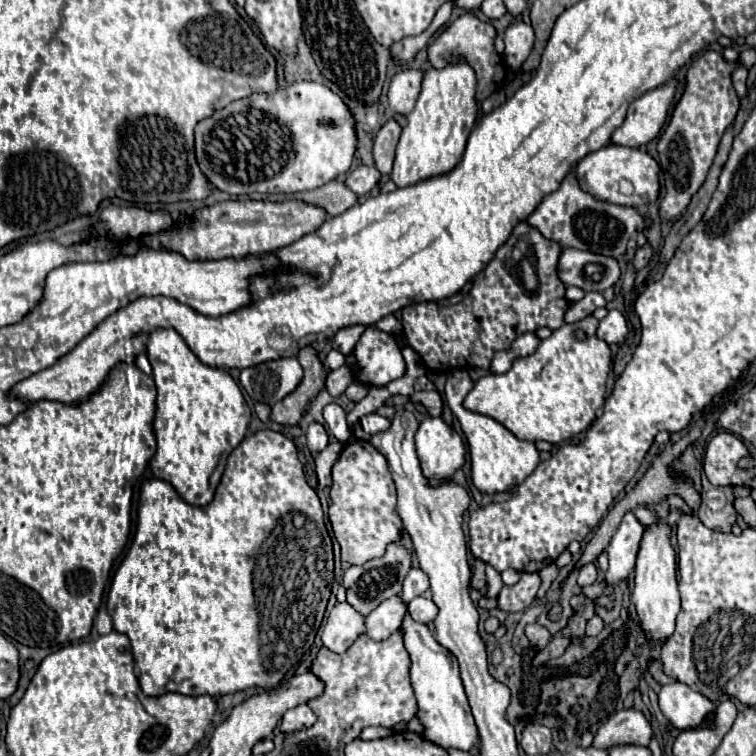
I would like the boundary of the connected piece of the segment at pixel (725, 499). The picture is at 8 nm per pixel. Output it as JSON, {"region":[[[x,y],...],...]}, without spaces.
{"region":[[[711,488],[705,490],[703,502],[699,508],[699,520],[711,528],[721,532],[731,532],[731,526],[735,524],[737,510],[733,506],[733,490],[731,488]]]}

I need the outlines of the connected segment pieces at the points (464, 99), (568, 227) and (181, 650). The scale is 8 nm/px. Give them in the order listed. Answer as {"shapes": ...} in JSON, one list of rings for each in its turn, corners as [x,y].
{"shapes":[[[[457,58],[443,68],[427,68],[421,82],[421,94],[413,112],[407,116],[407,126],[403,128],[401,140],[397,144],[395,166],[391,178],[397,186],[413,184],[413,180],[425,180],[433,172],[445,172],[457,164],[457,156],[465,150],[465,136],[475,126],[477,102],[475,102],[475,72],[463,60]]],[[[567,176],[559,190],[545,196],[543,202],[535,208],[535,212],[527,218],[531,226],[535,226],[545,238],[561,242],[561,246],[581,248],[613,258],[621,258],[629,238],[635,238],[637,228],[649,226],[649,218],[643,218],[635,208],[625,208],[617,204],[605,204],[601,200],[593,200],[587,192],[577,188],[577,180]]],[[[259,430],[255,434],[247,434],[245,440],[229,454],[221,482],[215,490],[213,500],[207,506],[187,504],[177,494],[177,490],[165,480],[151,478],[141,484],[139,504],[137,504],[137,528],[133,534],[133,542],[113,576],[111,590],[107,594],[107,612],[113,618],[113,628],[117,632],[127,634],[131,640],[133,658],[139,668],[139,684],[147,696],[161,696],[167,690],[167,692],[179,692],[187,696],[209,694],[217,698],[217,696],[241,692],[247,688],[277,686],[285,678],[285,674],[301,660],[301,656],[311,648],[315,640],[315,634],[319,630],[319,624],[323,620],[323,612],[329,600],[329,582],[325,574],[333,574],[333,546],[331,546],[329,532],[325,528],[319,496],[307,484],[303,466],[297,458],[297,446],[293,438],[287,438],[281,432]]]]}

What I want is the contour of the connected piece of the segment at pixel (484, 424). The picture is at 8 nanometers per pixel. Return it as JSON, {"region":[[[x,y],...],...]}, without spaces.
{"region":[[[453,370],[447,376],[445,396],[447,396],[447,402],[453,410],[453,414],[457,416],[463,432],[465,432],[465,438],[469,444],[469,454],[471,454],[471,464],[473,464],[473,484],[481,492],[487,492],[487,494],[507,492],[511,486],[521,484],[537,468],[539,452],[537,452],[533,442],[519,440],[497,420],[465,410],[463,400],[467,396],[467,392],[471,390],[471,386],[473,386],[473,382],[465,370]]]}

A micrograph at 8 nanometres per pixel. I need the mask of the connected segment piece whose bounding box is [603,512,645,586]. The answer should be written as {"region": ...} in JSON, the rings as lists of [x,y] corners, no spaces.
{"region":[[[627,512],[619,530],[615,532],[607,554],[609,554],[609,570],[605,574],[605,584],[613,586],[625,580],[633,568],[635,568],[635,558],[637,558],[637,548],[641,542],[641,536],[645,532],[645,526],[637,522],[633,512]]]}

